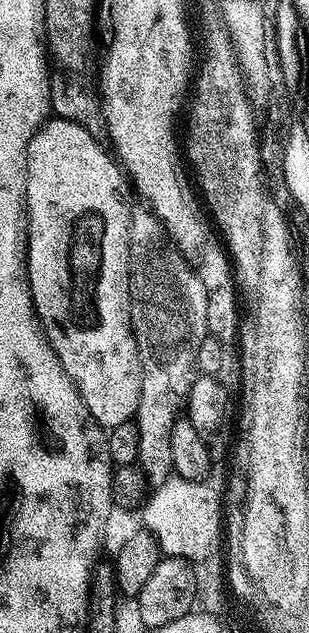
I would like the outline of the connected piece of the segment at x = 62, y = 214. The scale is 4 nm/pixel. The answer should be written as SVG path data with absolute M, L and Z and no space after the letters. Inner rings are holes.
M54 116L52 119L46 120L45 124L41 126L40 129L37 130L37 134L31 139L31 143L27 147L27 155L25 156L25 212L27 214L27 268L29 271L29 290L31 291L31 295L33 296L33 306L35 307L35 311L37 312L37 320L41 323L41 329L45 332L46 339L49 340L49 345L55 351L55 355L59 359L59 363L63 363L63 371L67 371L67 375L72 379L75 383L75 387L79 391L79 395L83 399L83 403L87 407L87 411L97 420L97 424L101 426L102 429L108 431L115 427L118 427L119 424L123 424L127 421L133 421L137 415L137 408L139 407L139 395L141 394L141 368L139 367L139 351L137 350L137 344L135 343L135 335L133 334L133 328L131 327L131 315L129 314L129 267L131 264L131 213L130 210L125 210L125 205L121 202L121 197L117 192L121 189L121 177L123 181L123 170L118 164L116 160L111 156L110 150L108 148L105 149L101 146L102 142L98 140L98 138L92 137L90 133L87 132L83 127L79 127L79 123L75 123L74 121L66 121L65 118ZM99 209L105 209L105 307L99 307L99 309L105 309L105 311L101 311L101 323L99 325L95 325L97 329L95 331L91 331L91 337L87 337L87 343L85 343L85 337L83 337L83 343L81 343L81 339L79 339L79 333L77 333L77 321L75 323L71 323L71 319L67 317L67 283L69 283L69 277L71 277L71 267L75 265L75 259L79 261L81 257L83 257L83 251L85 251L85 283L89 285L89 281L93 281L93 275L95 273L99 273L101 269L103 269L103 259L97 259L97 239L99 239L99 215L101 215L101 211Z

